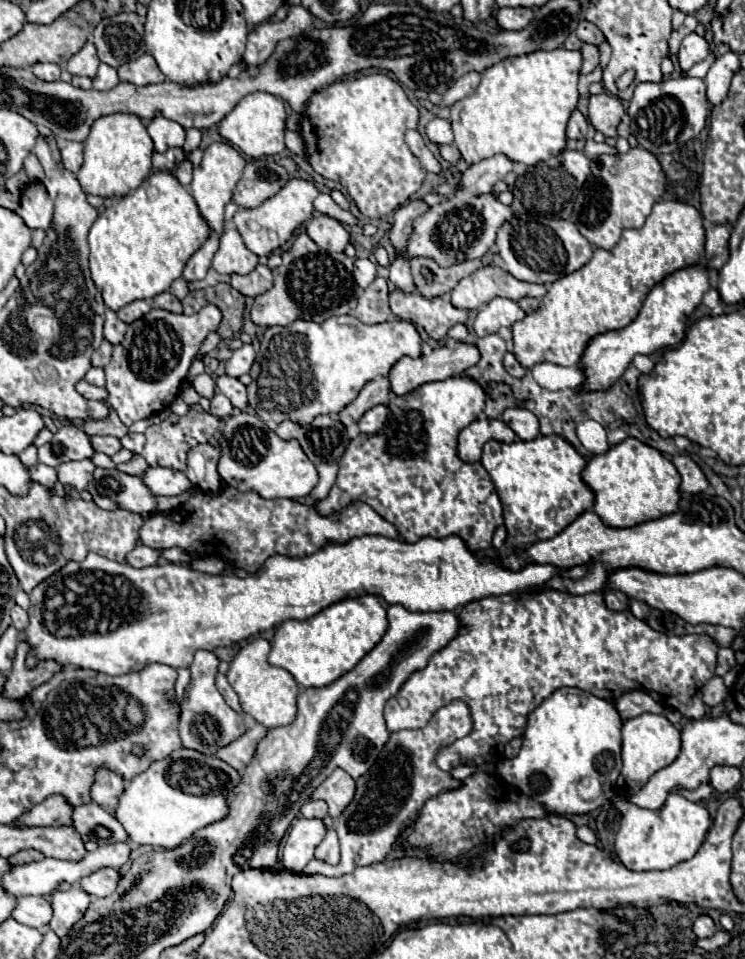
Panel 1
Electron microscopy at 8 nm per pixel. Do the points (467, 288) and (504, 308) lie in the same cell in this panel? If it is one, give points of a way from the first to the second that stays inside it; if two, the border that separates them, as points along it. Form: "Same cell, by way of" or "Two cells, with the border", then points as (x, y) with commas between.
Two cells, with the border (475, 313), (482, 305), (488, 304), (496, 297), (517, 301)

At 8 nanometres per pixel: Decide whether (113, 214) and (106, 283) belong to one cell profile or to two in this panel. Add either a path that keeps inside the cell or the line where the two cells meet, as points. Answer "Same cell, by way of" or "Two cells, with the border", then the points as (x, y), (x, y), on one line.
Same cell, by way of (118, 278)

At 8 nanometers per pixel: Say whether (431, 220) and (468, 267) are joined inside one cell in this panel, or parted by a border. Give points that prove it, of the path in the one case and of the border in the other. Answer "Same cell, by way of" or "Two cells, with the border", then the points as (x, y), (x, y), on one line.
Two cells, with the border (412, 260), (413, 258), (428, 258), (435, 261), (436, 265), (439, 265), (441, 268), (450, 268), (466, 261), (478, 261), (482, 257)

